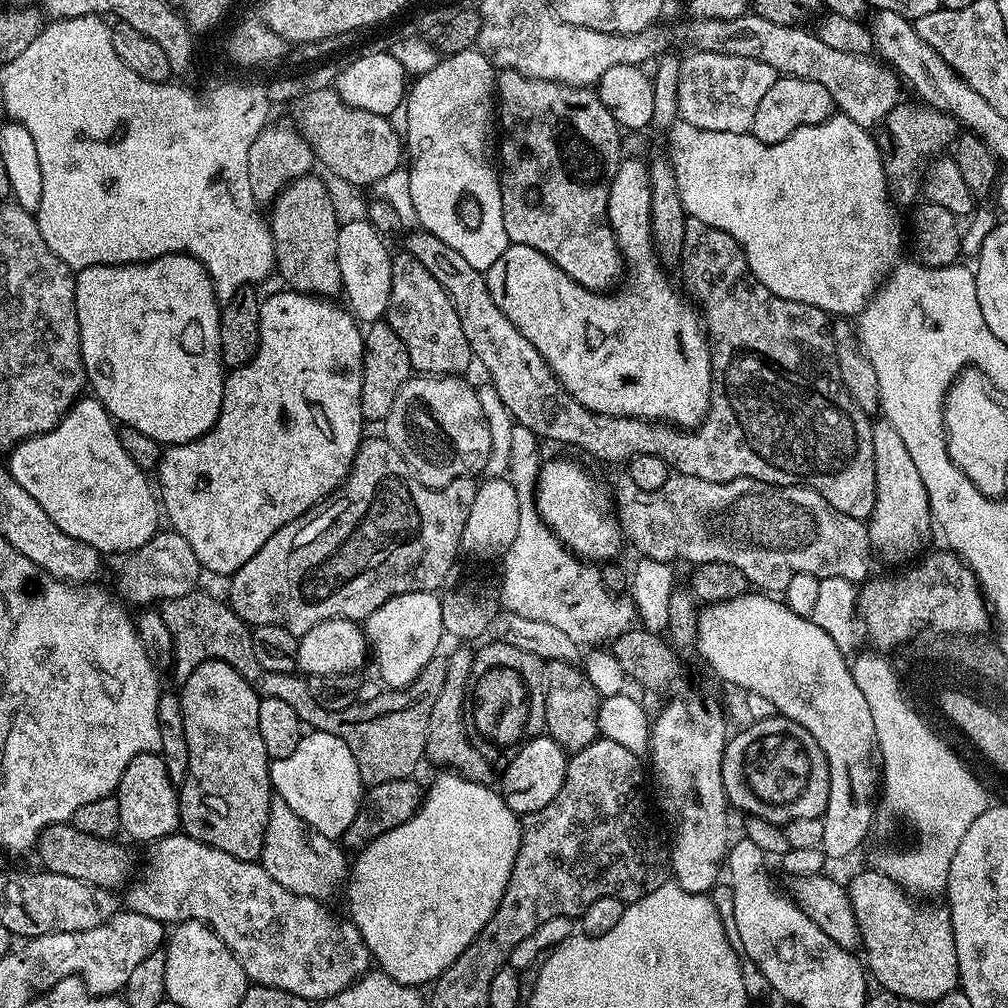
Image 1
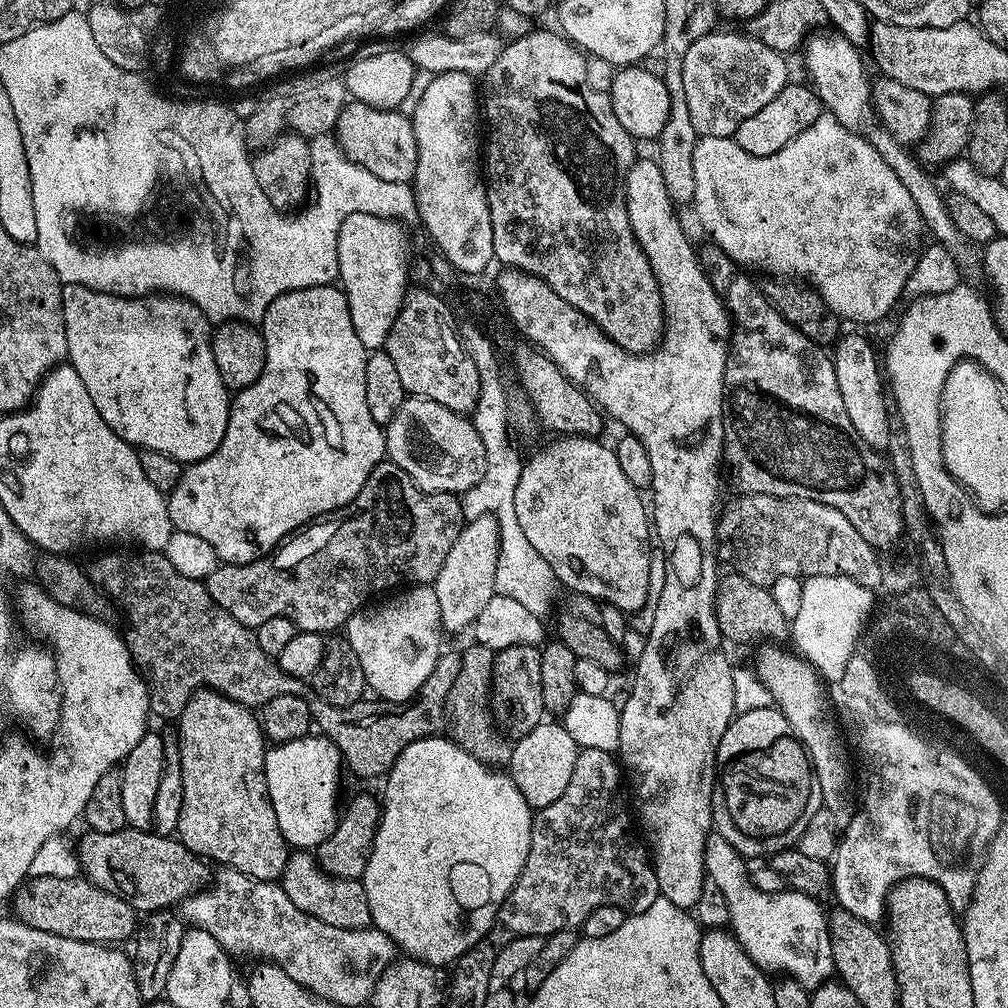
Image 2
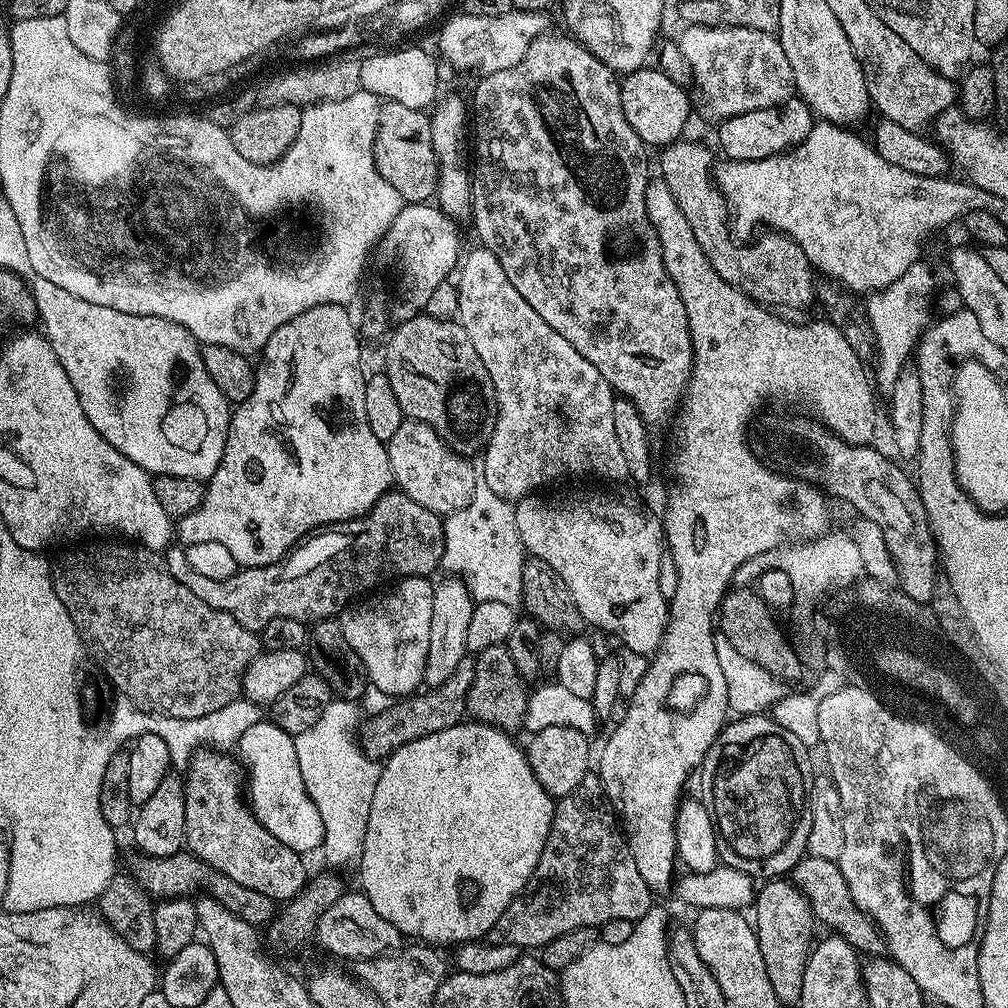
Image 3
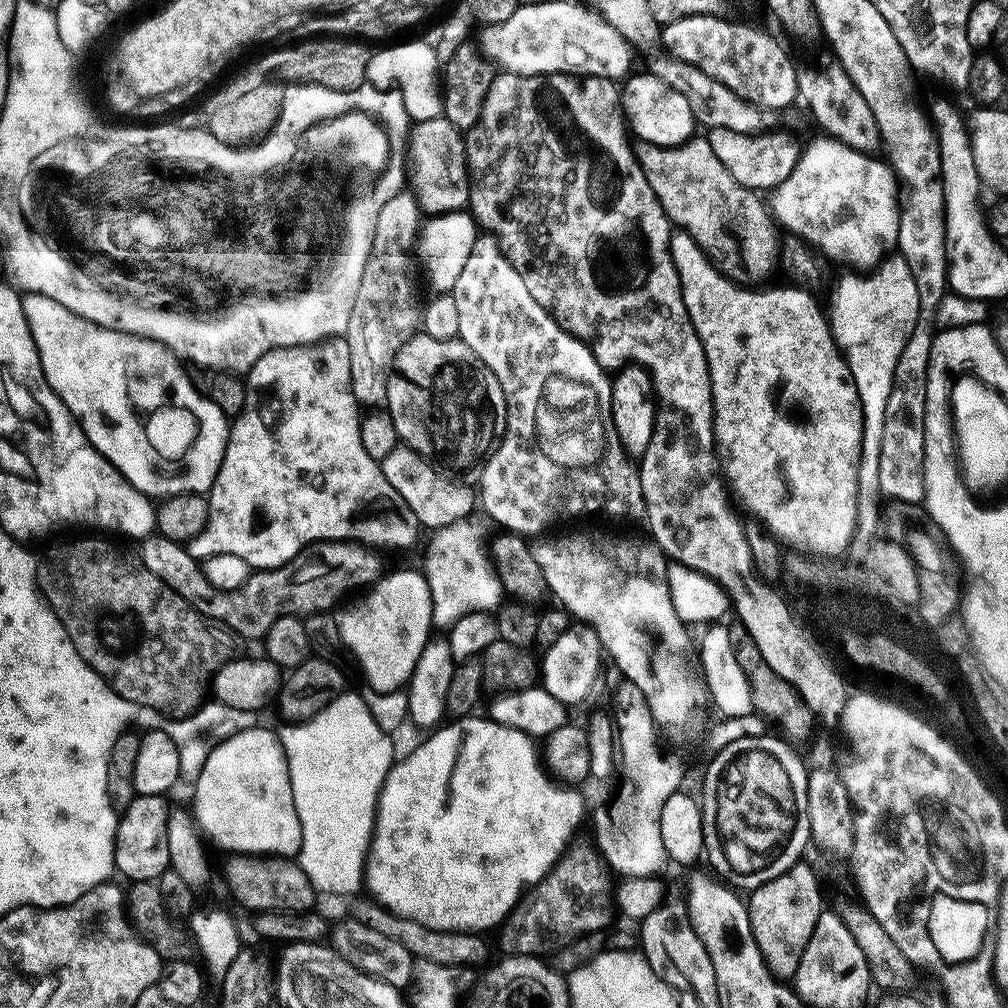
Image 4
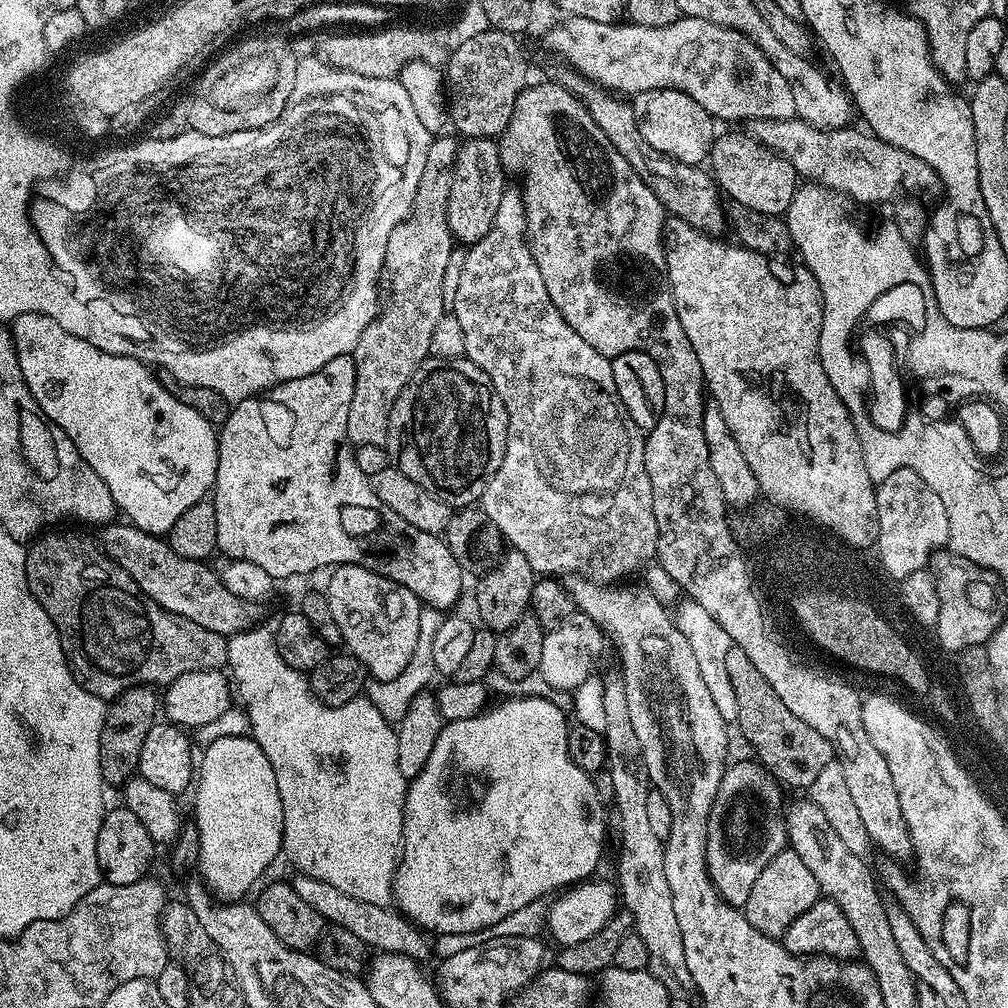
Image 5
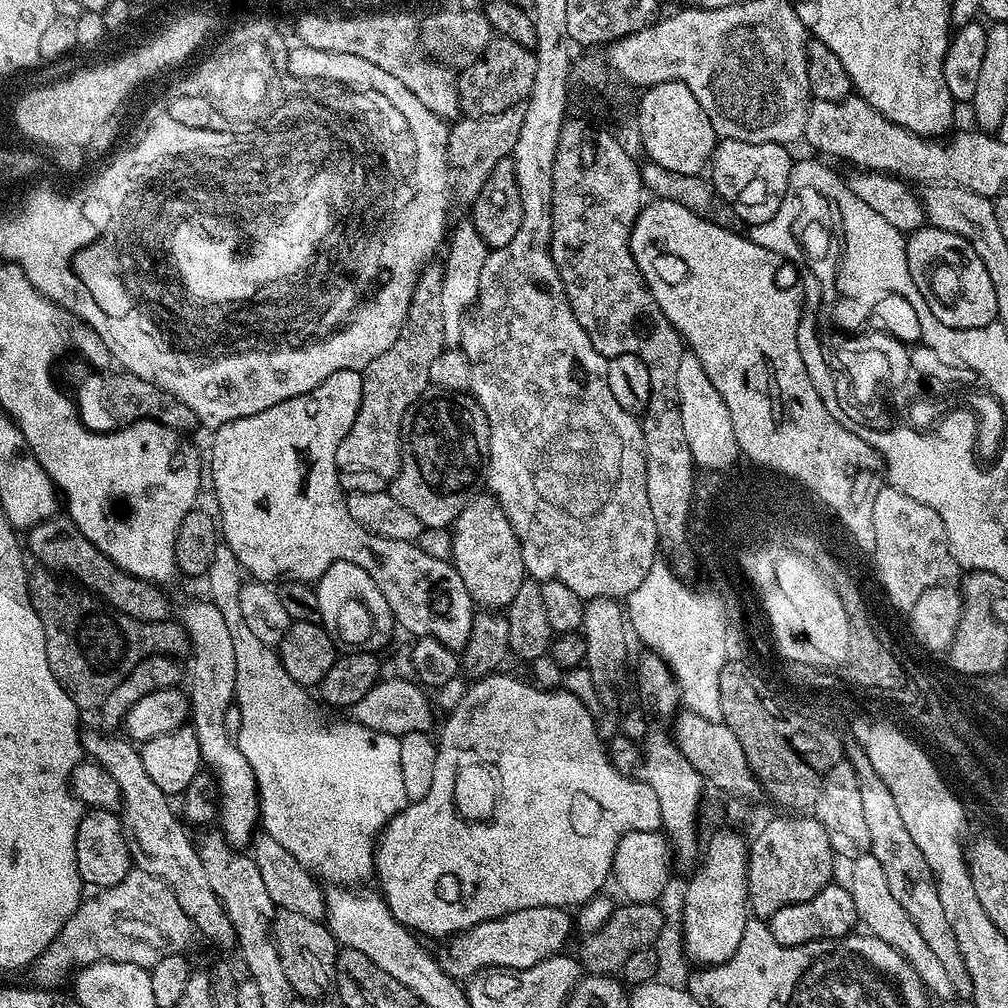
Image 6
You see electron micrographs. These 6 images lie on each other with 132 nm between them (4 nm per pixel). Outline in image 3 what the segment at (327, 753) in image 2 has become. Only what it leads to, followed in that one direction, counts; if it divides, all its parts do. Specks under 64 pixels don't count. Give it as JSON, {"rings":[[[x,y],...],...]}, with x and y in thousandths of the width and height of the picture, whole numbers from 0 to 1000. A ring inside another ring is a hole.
{"rings":[[[259,716],[238,730],[237,742],[237,753],[244,763],[244,786],[248,791],[248,802],[256,816],[272,827],[276,835],[288,839],[293,845],[307,847],[313,841],[314,844],[321,835],[321,820],[310,793],[302,783],[300,766],[296,764],[293,733],[275,718]]]}

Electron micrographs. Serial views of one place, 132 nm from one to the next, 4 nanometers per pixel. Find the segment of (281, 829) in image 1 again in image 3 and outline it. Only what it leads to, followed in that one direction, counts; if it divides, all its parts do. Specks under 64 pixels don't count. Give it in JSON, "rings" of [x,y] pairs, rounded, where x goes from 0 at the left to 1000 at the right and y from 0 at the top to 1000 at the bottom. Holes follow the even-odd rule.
{"rings":[[[342,884],[314,911],[313,932],[317,932],[323,943],[346,954],[370,952],[372,948],[388,948],[396,944],[399,939],[397,924],[367,899],[367,891],[363,891],[360,884],[352,884]]]}

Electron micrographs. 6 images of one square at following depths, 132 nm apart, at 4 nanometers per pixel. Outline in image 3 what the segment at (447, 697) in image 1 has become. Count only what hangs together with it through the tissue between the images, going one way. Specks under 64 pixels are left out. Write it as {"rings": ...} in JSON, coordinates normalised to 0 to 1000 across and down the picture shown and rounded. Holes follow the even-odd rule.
{"rings":[[[500,639],[482,641],[482,645],[471,648],[470,679],[464,688],[463,709],[469,715],[484,718],[498,726],[512,728],[520,717],[520,704],[524,699],[525,684],[506,653],[506,645]]]}

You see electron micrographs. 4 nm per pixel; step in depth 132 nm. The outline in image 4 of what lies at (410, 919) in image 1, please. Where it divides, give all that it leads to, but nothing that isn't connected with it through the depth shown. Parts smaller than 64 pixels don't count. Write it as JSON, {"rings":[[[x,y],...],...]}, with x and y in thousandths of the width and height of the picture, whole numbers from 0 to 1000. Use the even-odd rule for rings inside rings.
{"rings":[[[469,708],[463,712],[452,712],[447,715],[449,718],[441,717],[434,721],[426,729],[430,730],[422,738],[415,739],[402,754],[394,753],[385,765],[384,772],[381,773],[381,782],[377,785],[377,797],[373,800],[373,820],[369,826],[361,863],[363,881],[369,884],[366,885],[368,892],[393,909],[419,915],[419,919],[431,923],[480,927],[483,926],[483,921],[491,922],[499,918],[508,902],[516,896],[522,879],[533,877],[556,852],[561,844],[560,836],[566,831],[567,824],[574,819],[575,813],[579,810],[579,794],[571,787],[574,785],[549,777],[545,767],[538,761],[533,739],[532,742],[528,739],[531,738],[529,731],[494,718],[487,712],[475,714],[474,711],[475,709]]]}

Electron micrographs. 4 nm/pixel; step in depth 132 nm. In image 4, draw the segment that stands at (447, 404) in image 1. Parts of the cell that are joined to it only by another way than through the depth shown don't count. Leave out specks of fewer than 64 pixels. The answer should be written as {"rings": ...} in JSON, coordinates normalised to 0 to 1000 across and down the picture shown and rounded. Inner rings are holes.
{"rings":[[[394,442],[383,450],[383,454],[376,457],[379,470],[383,470],[383,478],[399,490],[403,502],[413,511],[413,517],[422,525],[432,526],[441,524],[455,516],[465,515],[469,510],[468,503],[473,503],[474,492],[460,480],[452,476],[443,476],[438,469],[433,468],[434,461],[430,457],[422,456],[417,449],[404,442]]]}

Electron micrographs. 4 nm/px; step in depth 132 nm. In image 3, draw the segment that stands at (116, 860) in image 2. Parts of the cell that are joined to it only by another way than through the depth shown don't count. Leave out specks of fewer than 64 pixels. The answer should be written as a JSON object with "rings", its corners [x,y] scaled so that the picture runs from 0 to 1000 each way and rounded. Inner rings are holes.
{"rings":[[[180,843],[172,849],[145,849],[136,848],[136,853],[131,857],[130,872],[134,873],[148,890],[189,890],[191,887],[208,887],[224,903],[228,903],[233,909],[238,909],[243,915],[251,919],[265,919],[276,908],[275,898],[264,887],[256,887],[254,883],[248,883],[244,879],[236,879],[230,871],[224,871],[224,867],[213,865],[210,860],[197,853],[186,843]]]}

